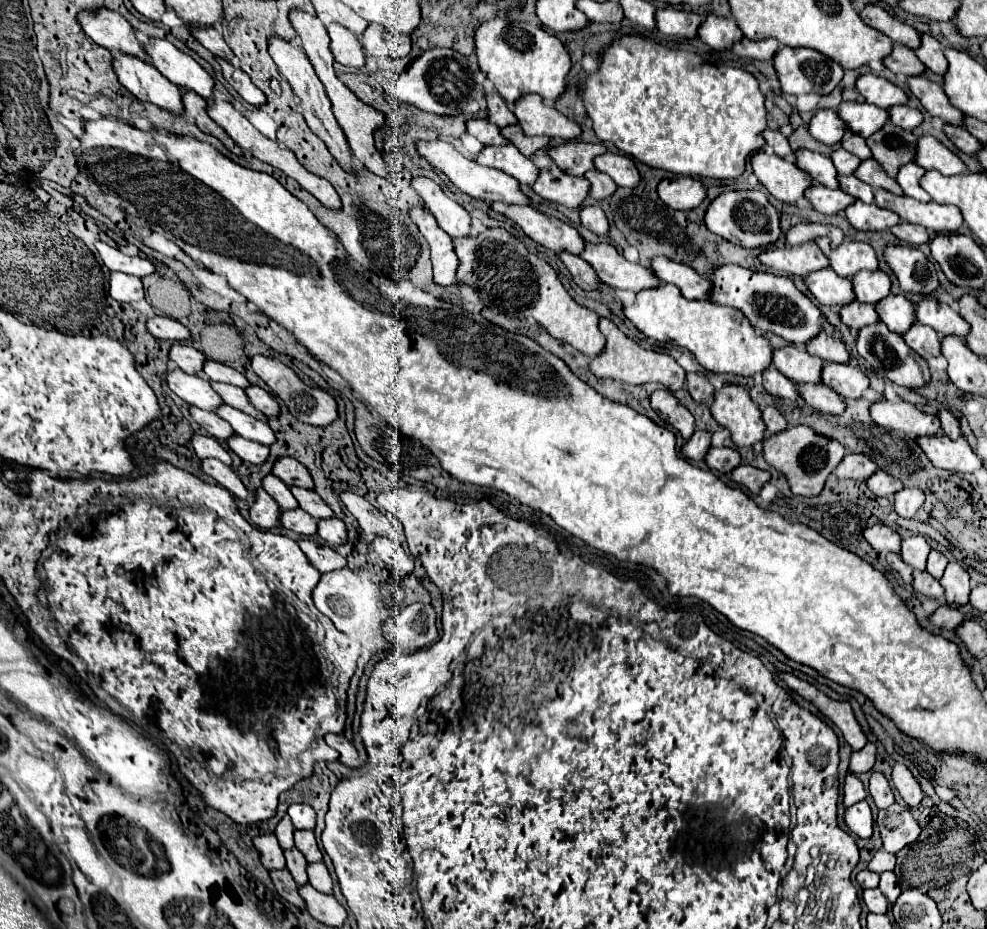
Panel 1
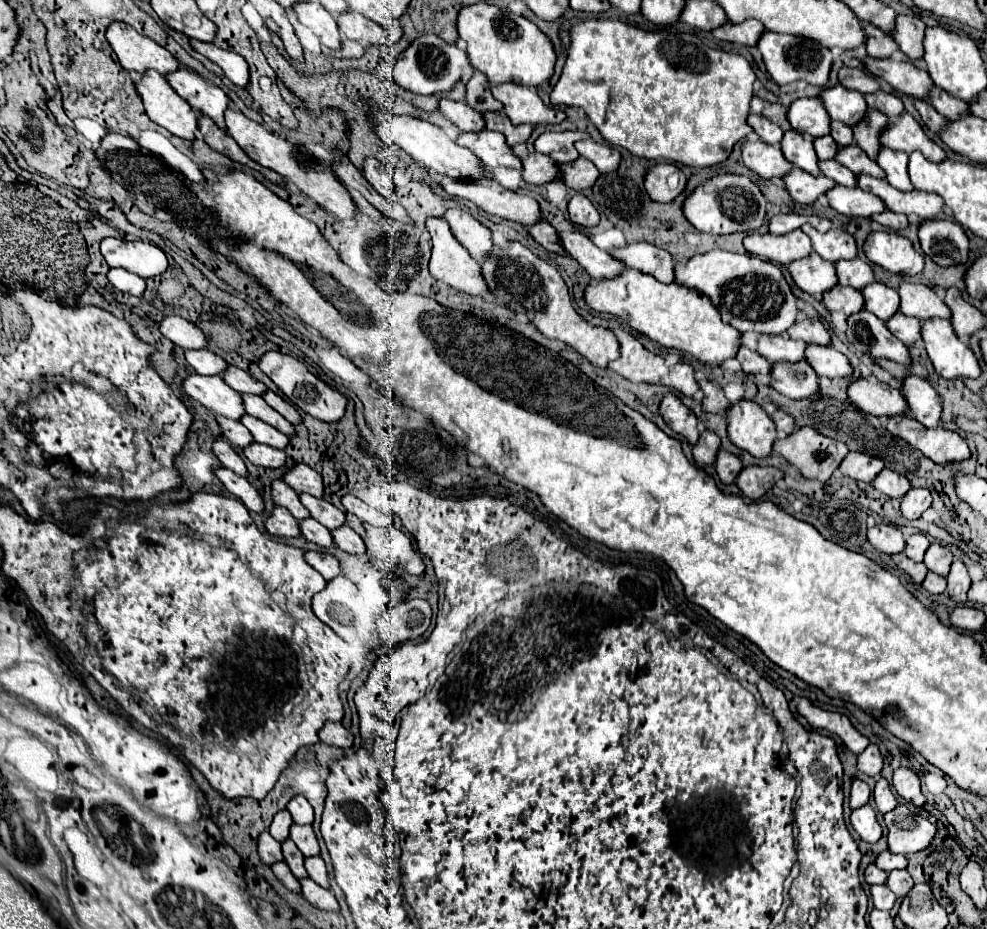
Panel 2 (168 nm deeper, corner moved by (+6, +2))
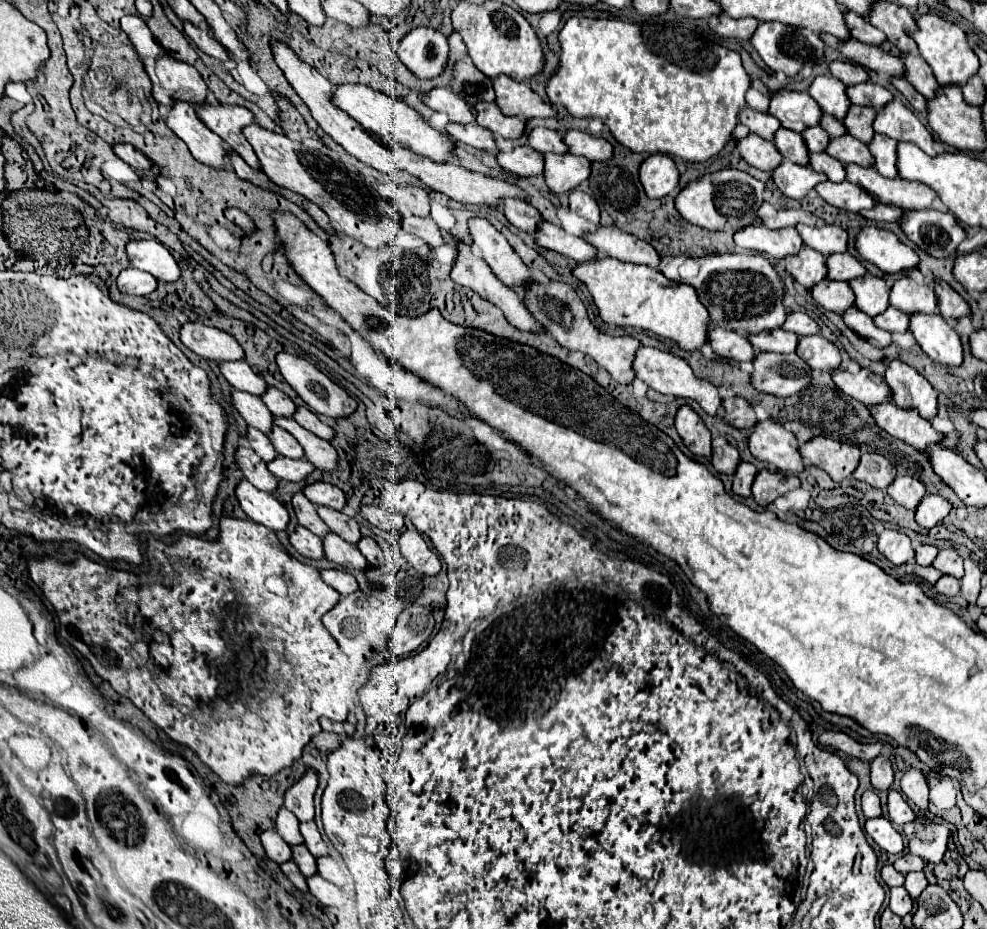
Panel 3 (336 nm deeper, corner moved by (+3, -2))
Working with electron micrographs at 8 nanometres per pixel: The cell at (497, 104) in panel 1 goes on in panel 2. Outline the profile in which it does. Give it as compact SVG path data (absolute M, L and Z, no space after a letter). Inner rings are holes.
M474 71L474 75L466 83L466 103L480 113L502 111L502 103L498 103L498 99L494 99L486 75L482 75L480 71Z

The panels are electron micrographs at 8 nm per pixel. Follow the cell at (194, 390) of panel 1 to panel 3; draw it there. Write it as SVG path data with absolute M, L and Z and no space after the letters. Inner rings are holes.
M233 391L231 393L231 405L237 409L237 413L245 419L245 423L249 427L255 427L259 431L269 431L269 427L273 427L271 421L271 411L261 403L261 399L257 395L249 395L245 391Z

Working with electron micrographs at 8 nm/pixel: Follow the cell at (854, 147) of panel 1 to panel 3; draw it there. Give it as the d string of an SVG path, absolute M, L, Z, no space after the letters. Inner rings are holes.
M823 115L823 119L821 119L821 123L819 123L833 139L837 139L837 137L841 137L841 135L845 135L847 133L847 129L845 129L845 125L841 123L841 121L837 121L837 119L833 119L831 115Z

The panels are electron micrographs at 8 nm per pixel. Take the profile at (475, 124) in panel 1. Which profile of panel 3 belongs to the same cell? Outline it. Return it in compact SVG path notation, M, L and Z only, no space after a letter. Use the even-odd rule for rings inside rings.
M433 89L425 97L425 105L433 111L448 116L450 121L467 125L475 121L475 109L467 105L461 97L453 95L451 89Z

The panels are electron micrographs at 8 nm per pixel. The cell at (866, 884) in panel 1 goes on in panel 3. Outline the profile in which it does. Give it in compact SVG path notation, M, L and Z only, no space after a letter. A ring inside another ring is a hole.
M885 865L885 867L881 869L881 879L883 879L883 883L885 883L887 887L895 887L895 885L903 885L905 875L897 873L897 871L893 869L893 865Z

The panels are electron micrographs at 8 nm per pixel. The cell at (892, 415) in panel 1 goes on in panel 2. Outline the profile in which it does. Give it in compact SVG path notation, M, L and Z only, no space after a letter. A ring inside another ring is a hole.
M860 377L856 381L850 381L846 393L856 407L876 417L908 413L908 403L902 393L882 381L868 381Z

